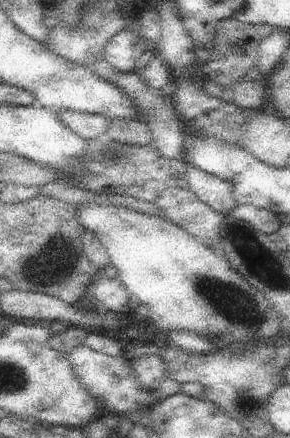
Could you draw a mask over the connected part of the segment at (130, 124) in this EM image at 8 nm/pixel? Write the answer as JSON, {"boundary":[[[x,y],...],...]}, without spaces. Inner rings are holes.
{"boundary":[[[135,118],[110,119],[107,133],[111,139],[132,146],[142,146],[153,140],[150,127],[144,121]]]}

